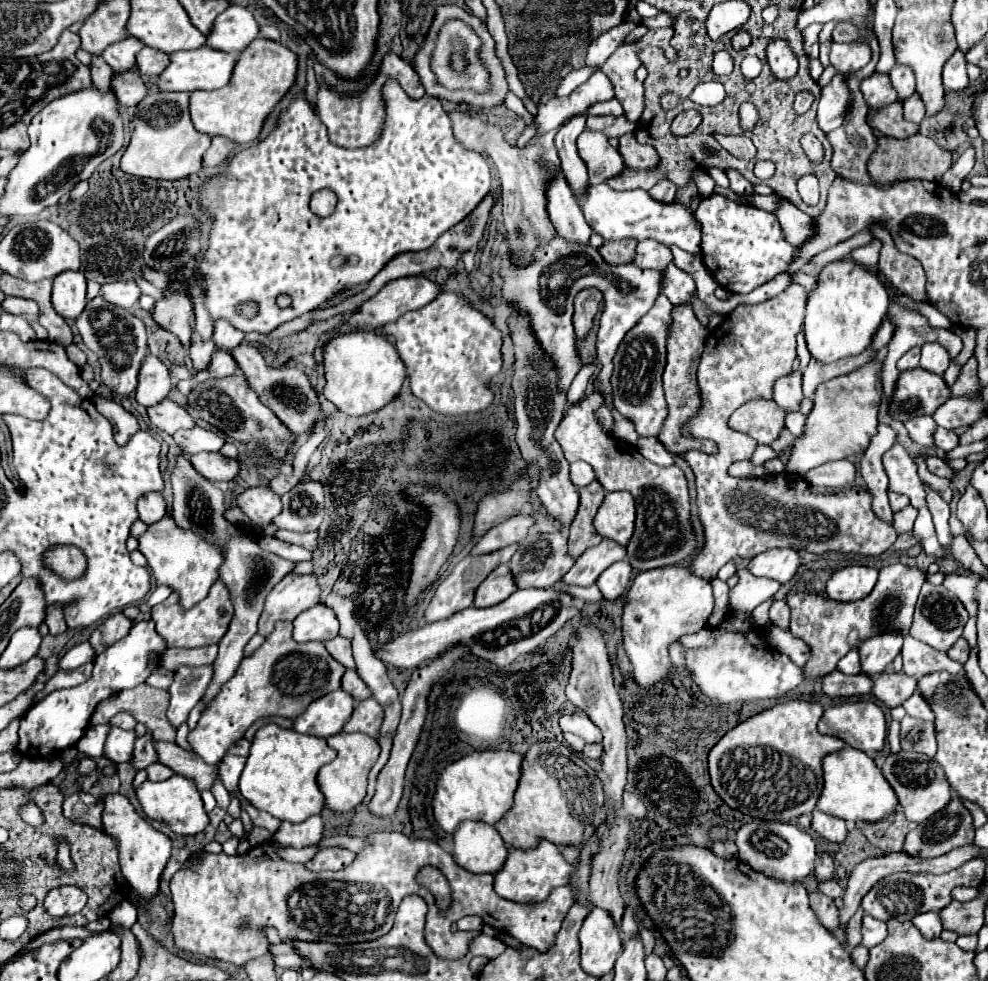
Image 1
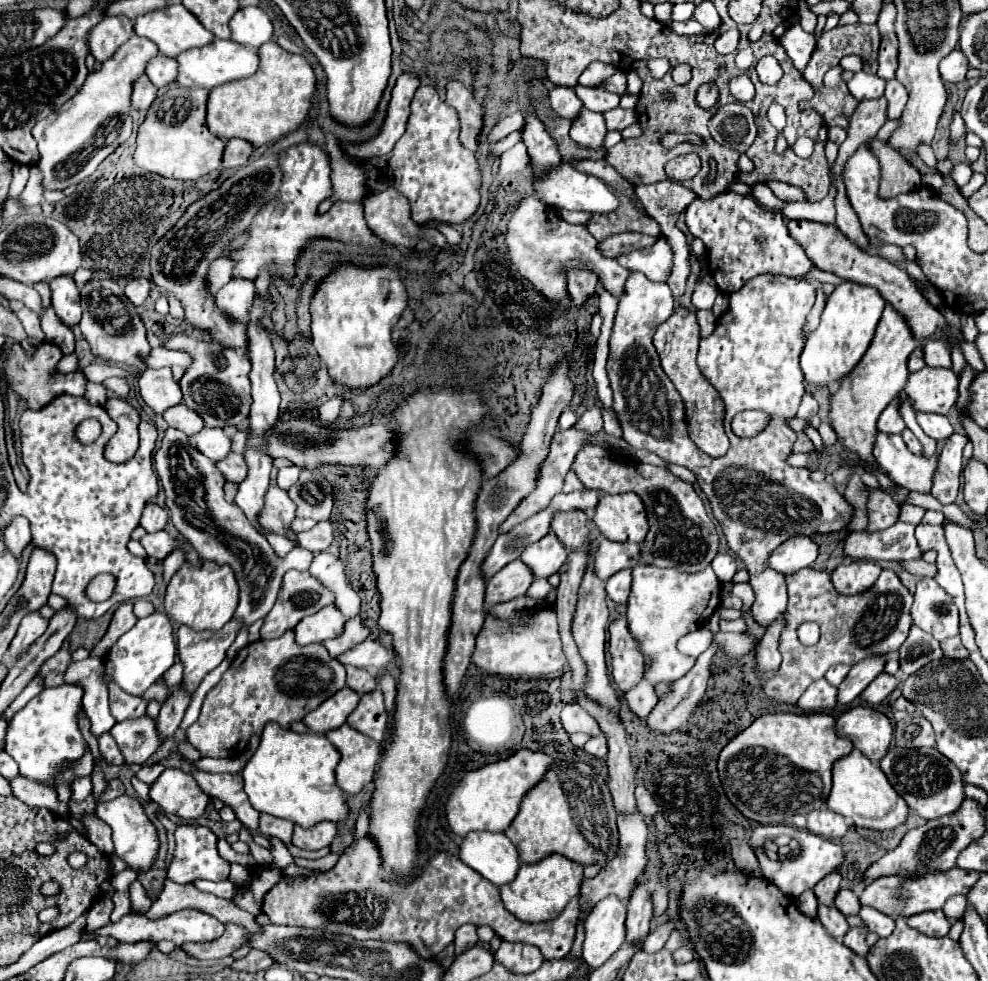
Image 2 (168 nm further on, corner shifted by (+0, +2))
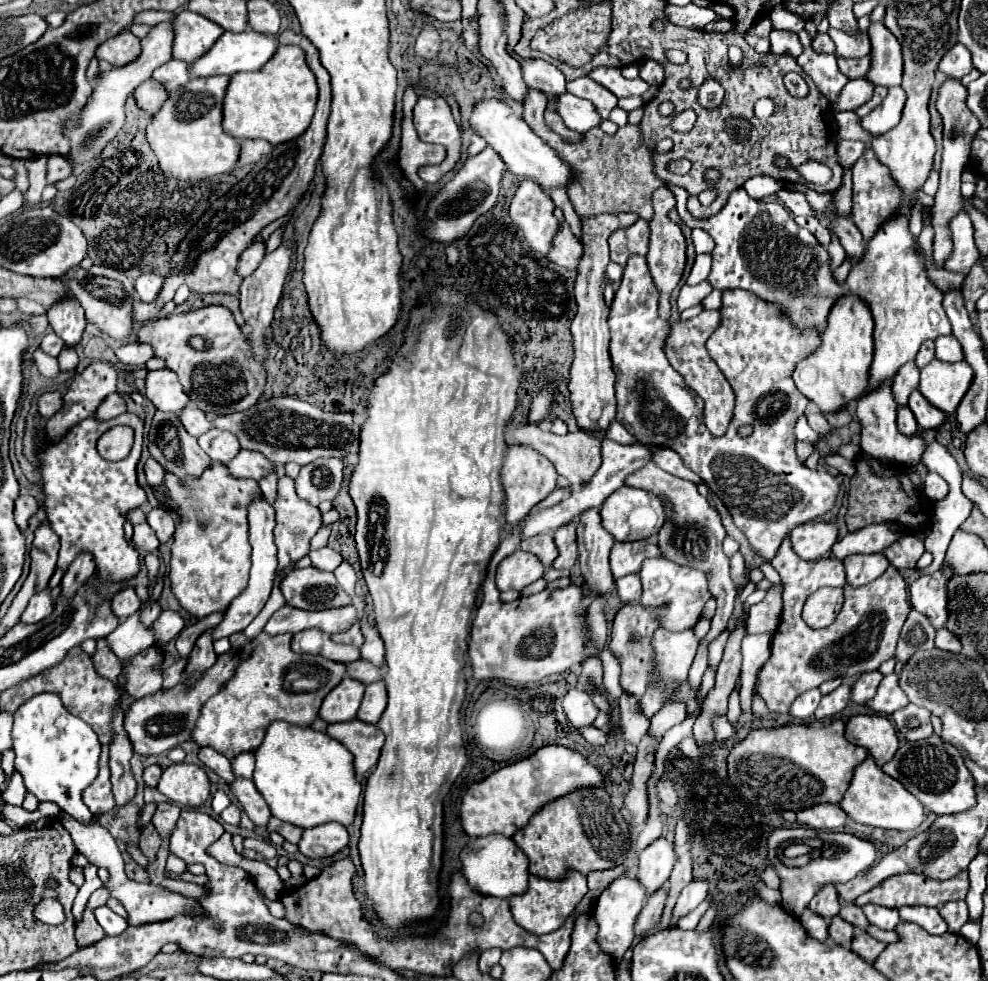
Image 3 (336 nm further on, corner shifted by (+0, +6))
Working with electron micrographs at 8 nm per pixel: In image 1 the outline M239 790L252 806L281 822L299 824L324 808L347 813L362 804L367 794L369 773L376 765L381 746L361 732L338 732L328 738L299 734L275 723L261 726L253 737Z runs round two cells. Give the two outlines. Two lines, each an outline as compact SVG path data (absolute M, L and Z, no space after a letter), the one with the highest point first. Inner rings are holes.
M272 722L262 725L253 738L250 755L247 757L245 768L239 779L239 790L246 801L258 810L268 812L281 822L299 824L310 816L320 815L325 808L325 799L318 784L318 772L322 765L334 761L337 755L336 750L333 750L324 738L299 734L296 730L281 728Z
M346 731L338 732L325 740L337 753L334 761L322 765L318 772L317 780L320 790L324 794L325 807L340 813L354 811L354 808L357 808L365 800L369 773L376 765L381 751L379 741L361 732L346 733Z

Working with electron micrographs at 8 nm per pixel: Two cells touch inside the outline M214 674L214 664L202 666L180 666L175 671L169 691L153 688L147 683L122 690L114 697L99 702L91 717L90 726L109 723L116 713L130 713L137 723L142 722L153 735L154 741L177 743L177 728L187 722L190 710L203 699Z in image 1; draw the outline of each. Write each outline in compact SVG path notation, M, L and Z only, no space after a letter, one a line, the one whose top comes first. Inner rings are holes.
M214 664L180 666L170 686L167 717L175 729L187 722L190 710L203 699L214 674Z
M147 683L122 690L114 697L107 698L105 701L99 702L98 707L94 710L91 717L90 726L109 723L116 713L130 713L134 716L137 723L142 722L153 735L154 741L177 743L177 729L171 725L167 717L167 710L170 703L169 691L153 688Z

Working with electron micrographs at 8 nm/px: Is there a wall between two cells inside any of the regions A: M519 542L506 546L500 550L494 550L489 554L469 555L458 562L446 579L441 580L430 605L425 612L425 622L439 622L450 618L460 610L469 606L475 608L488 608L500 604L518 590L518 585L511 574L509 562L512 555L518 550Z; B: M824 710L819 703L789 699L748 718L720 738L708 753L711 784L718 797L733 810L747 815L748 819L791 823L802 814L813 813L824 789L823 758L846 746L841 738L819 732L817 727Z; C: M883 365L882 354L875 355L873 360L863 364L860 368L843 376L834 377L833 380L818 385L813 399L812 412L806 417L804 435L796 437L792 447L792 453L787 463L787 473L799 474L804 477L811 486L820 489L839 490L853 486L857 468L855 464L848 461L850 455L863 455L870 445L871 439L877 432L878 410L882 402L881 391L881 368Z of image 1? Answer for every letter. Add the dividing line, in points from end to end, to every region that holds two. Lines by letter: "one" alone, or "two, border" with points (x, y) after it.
A: two, border (508, 563), (503, 562), (498, 565), (477, 586), (473, 597), (473, 605)
B: one
C: two, border (847, 460), (824, 461), (811, 468), (802, 476)

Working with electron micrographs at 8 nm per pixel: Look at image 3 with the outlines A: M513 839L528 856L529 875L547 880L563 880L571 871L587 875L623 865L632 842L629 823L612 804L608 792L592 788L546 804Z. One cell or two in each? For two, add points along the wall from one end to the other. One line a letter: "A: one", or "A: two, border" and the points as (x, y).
A: one

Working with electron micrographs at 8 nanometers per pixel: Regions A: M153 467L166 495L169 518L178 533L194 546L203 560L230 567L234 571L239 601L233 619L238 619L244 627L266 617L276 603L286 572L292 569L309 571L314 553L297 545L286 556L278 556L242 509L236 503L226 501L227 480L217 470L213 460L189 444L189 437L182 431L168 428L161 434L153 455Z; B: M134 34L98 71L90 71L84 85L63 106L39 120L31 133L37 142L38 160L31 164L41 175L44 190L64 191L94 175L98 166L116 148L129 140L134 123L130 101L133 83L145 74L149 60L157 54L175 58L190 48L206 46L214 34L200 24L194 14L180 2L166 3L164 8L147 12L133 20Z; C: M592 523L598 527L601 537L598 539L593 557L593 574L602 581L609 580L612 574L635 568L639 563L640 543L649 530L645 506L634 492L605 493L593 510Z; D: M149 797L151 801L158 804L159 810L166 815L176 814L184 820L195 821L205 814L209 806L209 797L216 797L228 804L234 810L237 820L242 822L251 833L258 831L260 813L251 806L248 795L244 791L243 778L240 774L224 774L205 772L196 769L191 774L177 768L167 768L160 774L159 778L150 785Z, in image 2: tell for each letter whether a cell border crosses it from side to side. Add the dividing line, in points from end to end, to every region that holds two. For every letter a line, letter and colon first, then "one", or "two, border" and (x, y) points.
A: one
B: two, border (134, 34), (149, 39), (158, 49), (159, 53)
C: two, border (601, 537), (619, 542), (639, 543)
D: two, border (191, 774), (190, 777), (194, 782), (209, 796)

